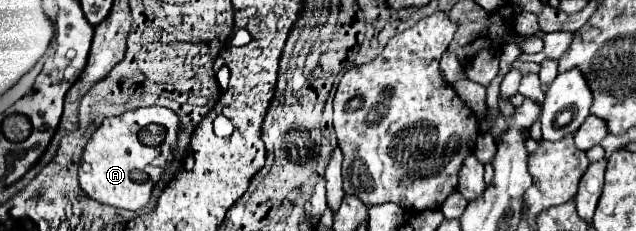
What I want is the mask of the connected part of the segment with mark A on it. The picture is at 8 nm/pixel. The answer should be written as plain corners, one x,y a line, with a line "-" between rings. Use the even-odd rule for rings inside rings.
136,108
122,116
106,118
102,122
102,126
92,134
90,142
84,148
80,172
78,172
80,188
90,198
94,198
102,204
108,204
108,206
124,208
124,210
140,210
140,208
148,206
152,188
158,184
162,172
150,174
146,170
146,166
150,168
162,150
160,150
160,146
146,148
144,144
140,144
138,132
130,130
130,126
146,126
150,122
158,122
166,128
166,142
170,142
170,144
178,142
178,134
182,132
182,126
180,126
178,114
172,112
170,108

